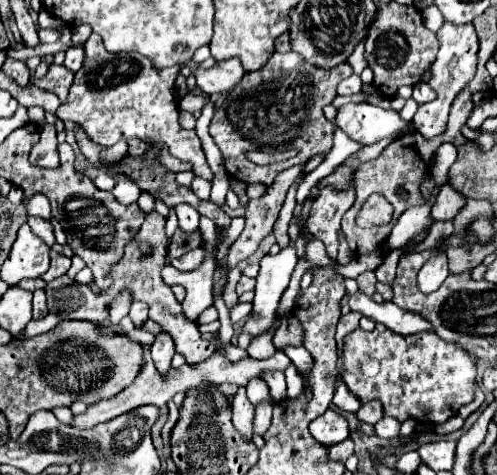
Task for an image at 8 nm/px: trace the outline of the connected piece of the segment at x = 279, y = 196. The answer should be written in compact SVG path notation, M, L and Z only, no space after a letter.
M296 165L292 169L278 173L274 183L268 187L268 191L262 197L252 199L246 205L246 215L244 215L246 227L244 227L242 235L234 241L234 245L230 247L230 253L228 253L230 269L236 267L242 259L250 257L256 251L256 247L260 245L260 241L272 231L272 227L278 219L278 213L282 209L282 203L286 199L286 191L296 181L300 171L302 171L302 165Z

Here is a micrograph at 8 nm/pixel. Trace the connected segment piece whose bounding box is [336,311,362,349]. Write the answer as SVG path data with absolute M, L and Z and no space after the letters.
M350 311L350 313L346 313L346 315L340 317L338 329L336 329L336 343L338 343L338 349L340 349L340 345L342 345L344 335L346 335L346 333L352 333L352 329L358 327L360 317L362 317L362 315L356 315L356 311Z

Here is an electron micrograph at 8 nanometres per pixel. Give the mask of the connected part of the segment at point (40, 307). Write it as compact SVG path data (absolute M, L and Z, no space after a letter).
M34 291L32 307L32 319L34 319L34 321L38 321L38 319L42 319L42 317L48 315L48 307L46 307L46 295L44 295L44 291Z

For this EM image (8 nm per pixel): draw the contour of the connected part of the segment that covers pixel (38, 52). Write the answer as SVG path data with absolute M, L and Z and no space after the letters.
M72 40L66 44L59 41L54 43L46 44L40 43L36 47L25 47L22 49L15 49L9 47L6 50L7 57L14 58L16 60L21 60L26 63L27 67L31 72L34 72L36 67L40 63L40 59L48 54L55 55L60 51L67 51L68 48L72 46L77 46L79 44L74 43Z

